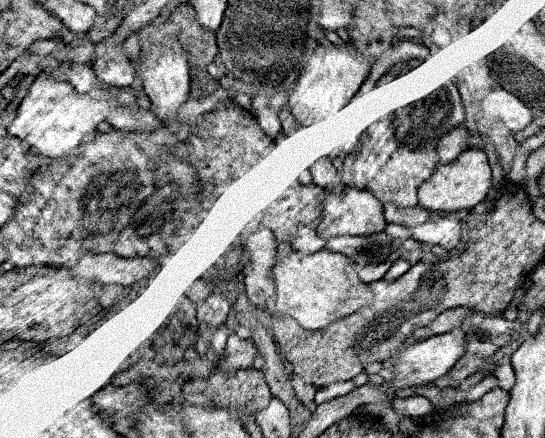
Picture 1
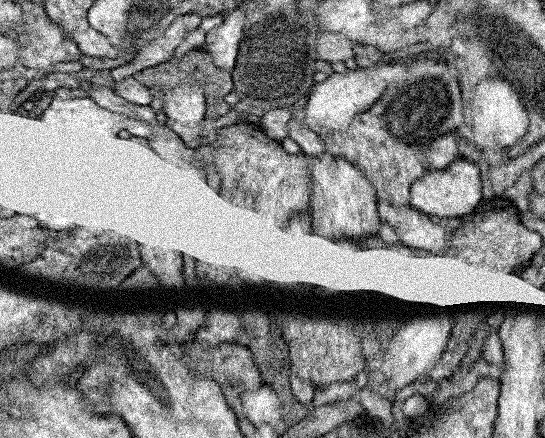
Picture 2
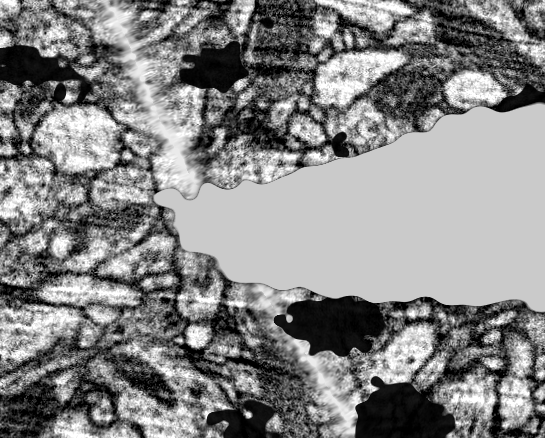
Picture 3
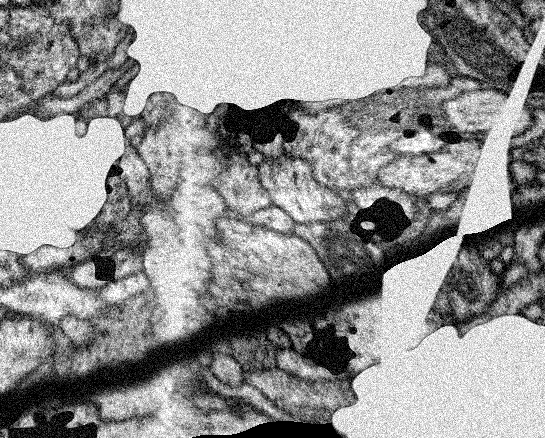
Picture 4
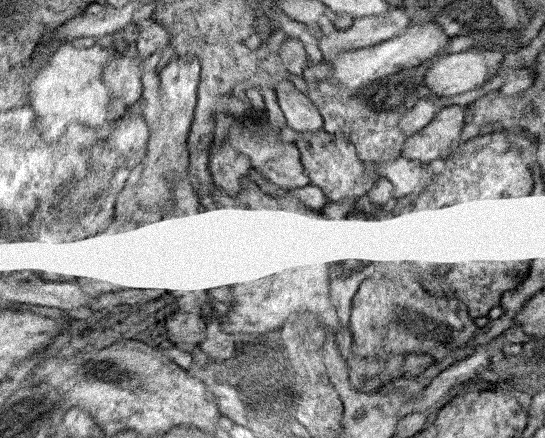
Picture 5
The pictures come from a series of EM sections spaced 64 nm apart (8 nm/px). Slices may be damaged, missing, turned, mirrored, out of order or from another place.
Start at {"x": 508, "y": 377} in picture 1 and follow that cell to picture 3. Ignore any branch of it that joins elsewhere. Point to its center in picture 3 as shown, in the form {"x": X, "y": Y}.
{"x": 493, "y": 337}

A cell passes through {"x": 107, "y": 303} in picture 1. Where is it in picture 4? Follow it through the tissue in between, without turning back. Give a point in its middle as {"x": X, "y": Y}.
{"x": 81, "y": 332}

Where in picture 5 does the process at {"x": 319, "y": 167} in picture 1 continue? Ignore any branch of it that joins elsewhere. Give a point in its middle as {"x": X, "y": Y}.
{"x": 301, "y": 113}

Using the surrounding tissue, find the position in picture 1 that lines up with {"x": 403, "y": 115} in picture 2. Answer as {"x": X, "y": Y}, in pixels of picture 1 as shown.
{"x": 407, "y": 118}

